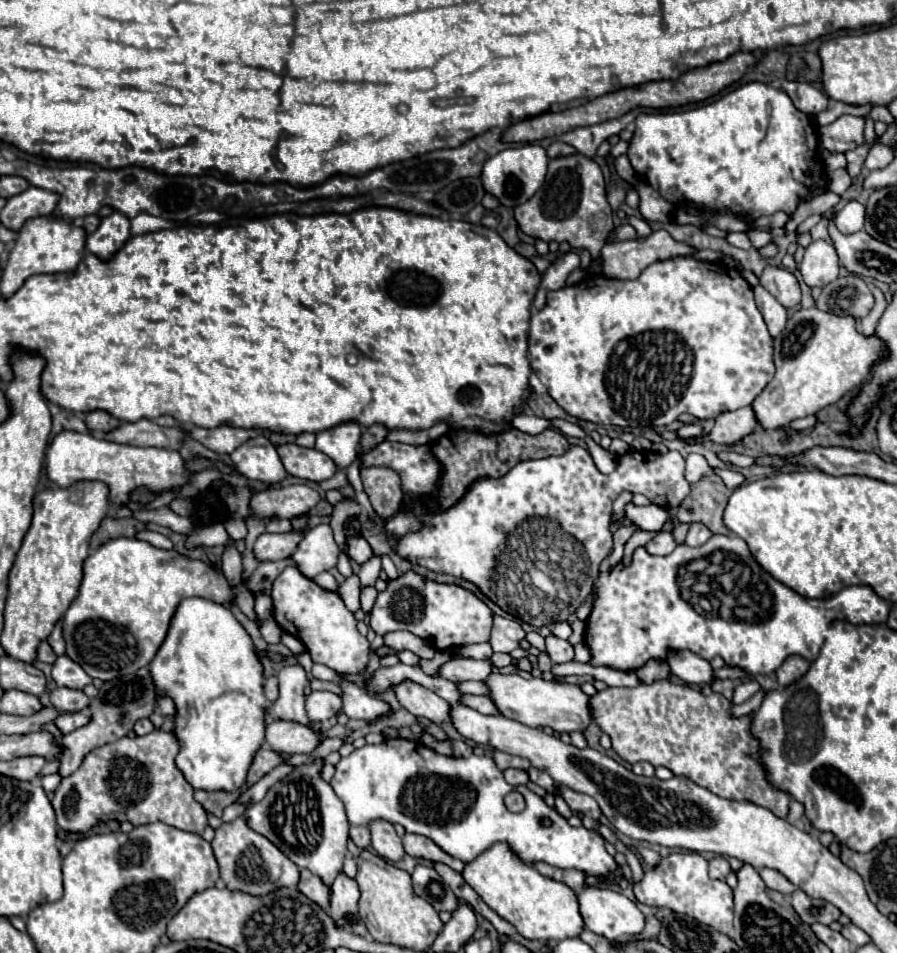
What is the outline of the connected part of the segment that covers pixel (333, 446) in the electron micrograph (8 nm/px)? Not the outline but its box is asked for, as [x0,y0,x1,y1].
[316,421,360,469]

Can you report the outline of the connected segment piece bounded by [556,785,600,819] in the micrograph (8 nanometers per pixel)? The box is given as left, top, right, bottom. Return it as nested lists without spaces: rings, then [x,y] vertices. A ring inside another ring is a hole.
[[[556,785],[556,795],[562,795],[562,799],[568,803],[568,807],[574,813],[582,813],[582,815],[588,815],[592,819],[600,817],[600,807],[592,797],[578,793],[578,791],[572,791],[572,789],[566,789],[564,785]]]

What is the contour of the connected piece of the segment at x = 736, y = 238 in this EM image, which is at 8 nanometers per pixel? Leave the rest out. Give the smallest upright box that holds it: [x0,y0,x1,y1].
[726,233,752,249]

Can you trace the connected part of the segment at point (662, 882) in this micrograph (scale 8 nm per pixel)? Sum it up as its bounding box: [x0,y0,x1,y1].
[634,853,732,935]

